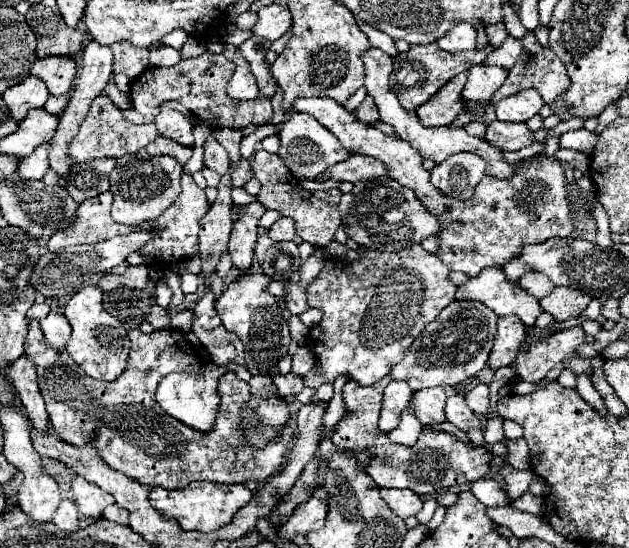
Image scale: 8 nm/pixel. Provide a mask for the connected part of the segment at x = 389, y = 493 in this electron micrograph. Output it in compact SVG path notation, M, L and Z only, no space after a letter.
M382 488L380 496L390 506L390 510L400 516L402 520L408 516L416 516L422 510L422 500L412 490L394 490L394 488Z

